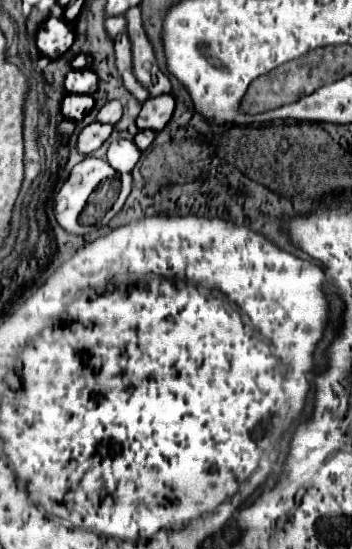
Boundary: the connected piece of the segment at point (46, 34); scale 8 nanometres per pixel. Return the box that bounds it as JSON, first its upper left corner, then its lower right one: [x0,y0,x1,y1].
[37,17,75,59]

